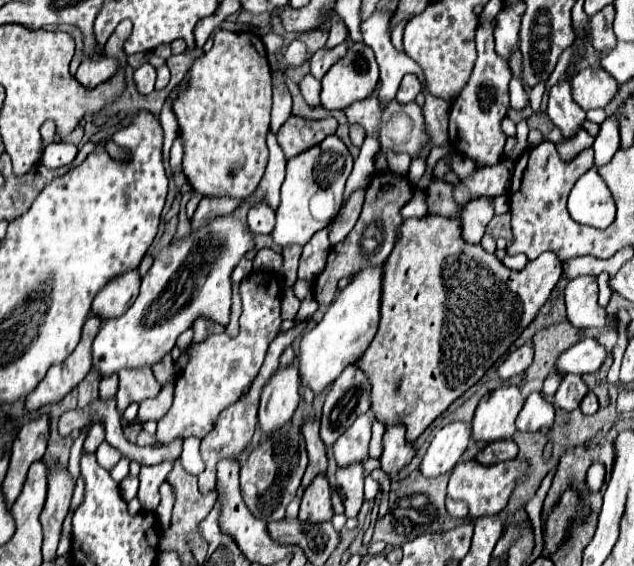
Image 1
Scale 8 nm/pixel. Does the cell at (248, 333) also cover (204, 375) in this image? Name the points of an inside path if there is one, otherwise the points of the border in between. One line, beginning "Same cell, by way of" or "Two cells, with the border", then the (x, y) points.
Same cell, by way of (220, 354)

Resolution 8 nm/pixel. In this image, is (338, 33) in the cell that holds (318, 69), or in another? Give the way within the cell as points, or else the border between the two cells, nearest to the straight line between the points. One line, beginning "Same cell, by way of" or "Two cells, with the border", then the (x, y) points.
Two cells, with the border (326, 46), (328, 48), (333, 48), (347, 41)

